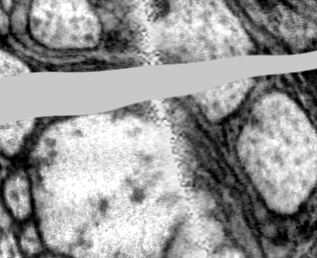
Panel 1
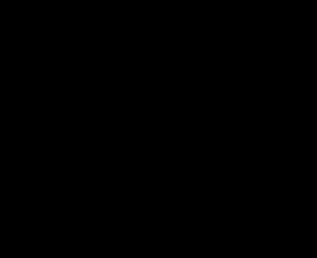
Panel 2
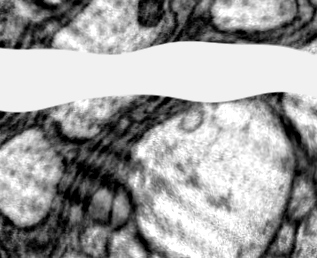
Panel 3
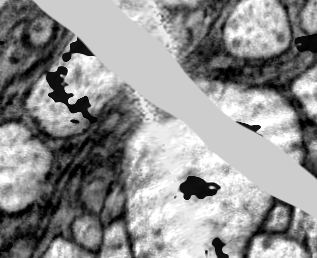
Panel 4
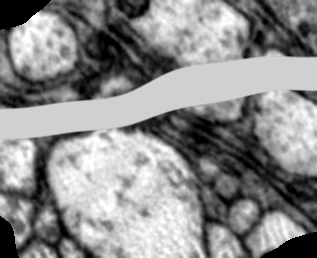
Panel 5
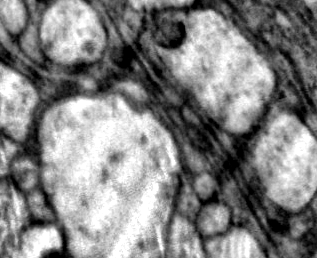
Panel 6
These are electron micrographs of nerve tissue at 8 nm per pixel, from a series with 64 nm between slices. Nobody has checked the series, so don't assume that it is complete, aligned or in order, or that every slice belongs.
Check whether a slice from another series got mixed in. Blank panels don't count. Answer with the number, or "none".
none

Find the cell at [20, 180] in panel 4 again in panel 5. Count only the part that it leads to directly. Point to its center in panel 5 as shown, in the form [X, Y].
[296, 132]

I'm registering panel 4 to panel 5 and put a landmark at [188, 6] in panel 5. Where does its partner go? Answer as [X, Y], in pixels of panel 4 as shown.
[76, 65]

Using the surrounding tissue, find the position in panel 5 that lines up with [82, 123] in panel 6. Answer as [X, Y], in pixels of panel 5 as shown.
[85, 161]

